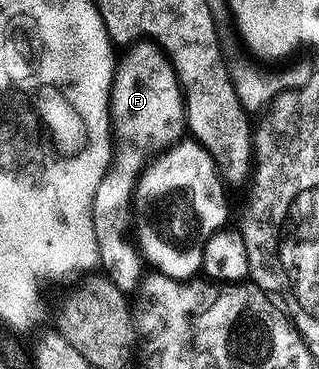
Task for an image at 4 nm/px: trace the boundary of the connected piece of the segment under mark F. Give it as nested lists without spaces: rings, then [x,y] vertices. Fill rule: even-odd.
[[[140,41],[130,46],[127,56],[122,56],[115,68],[115,80],[111,86],[111,126],[114,134],[114,159],[101,185],[97,187],[97,197],[93,199],[93,233],[97,233],[97,249],[99,250],[99,267],[102,274],[117,285],[125,293],[131,293],[142,284],[145,278],[145,258],[138,242],[131,239],[131,198],[136,198],[141,176],[148,163],[180,142],[185,135],[183,118],[183,91],[175,78],[175,71],[168,62],[167,56],[159,47],[150,41]]]

